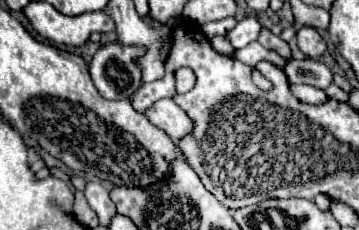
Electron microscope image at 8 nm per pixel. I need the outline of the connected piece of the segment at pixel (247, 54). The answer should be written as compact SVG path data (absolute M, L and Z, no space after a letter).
M253 41L253 43L249 43L247 47L243 47L243 49L237 49L235 53L233 53L233 57L235 59L239 59L239 61L243 61L243 63L247 63L247 65L257 65L259 61L271 61L273 65L277 65L277 67L285 67L285 59L281 57L281 55L277 55L275 51L269 51L269 49L265 49L263 45L259 45L257 41Z

